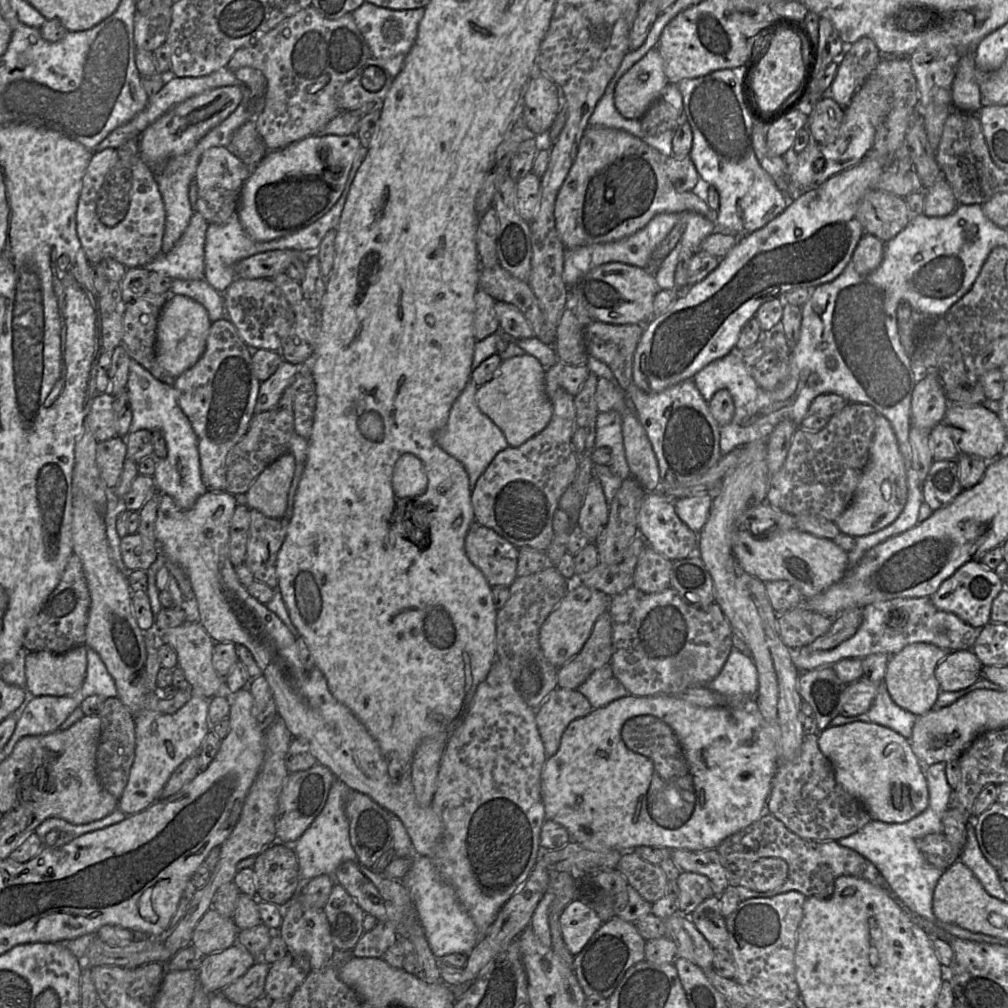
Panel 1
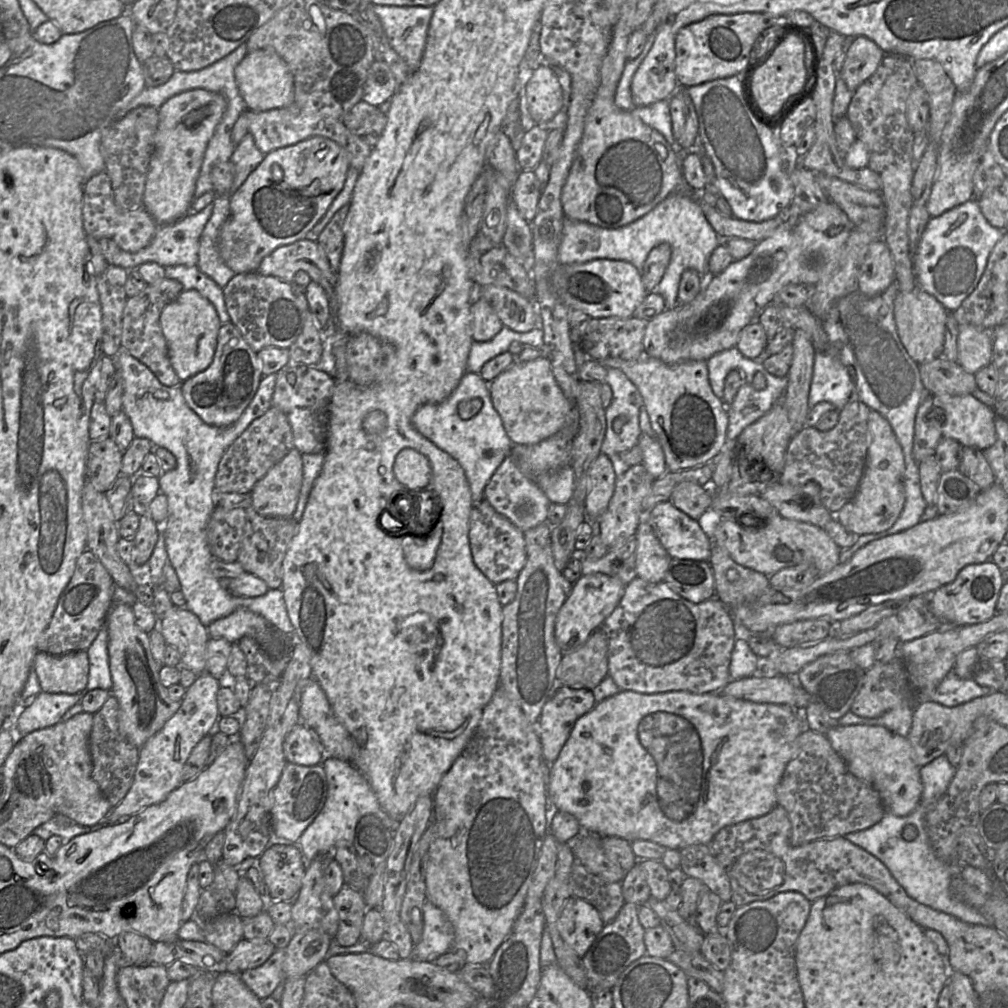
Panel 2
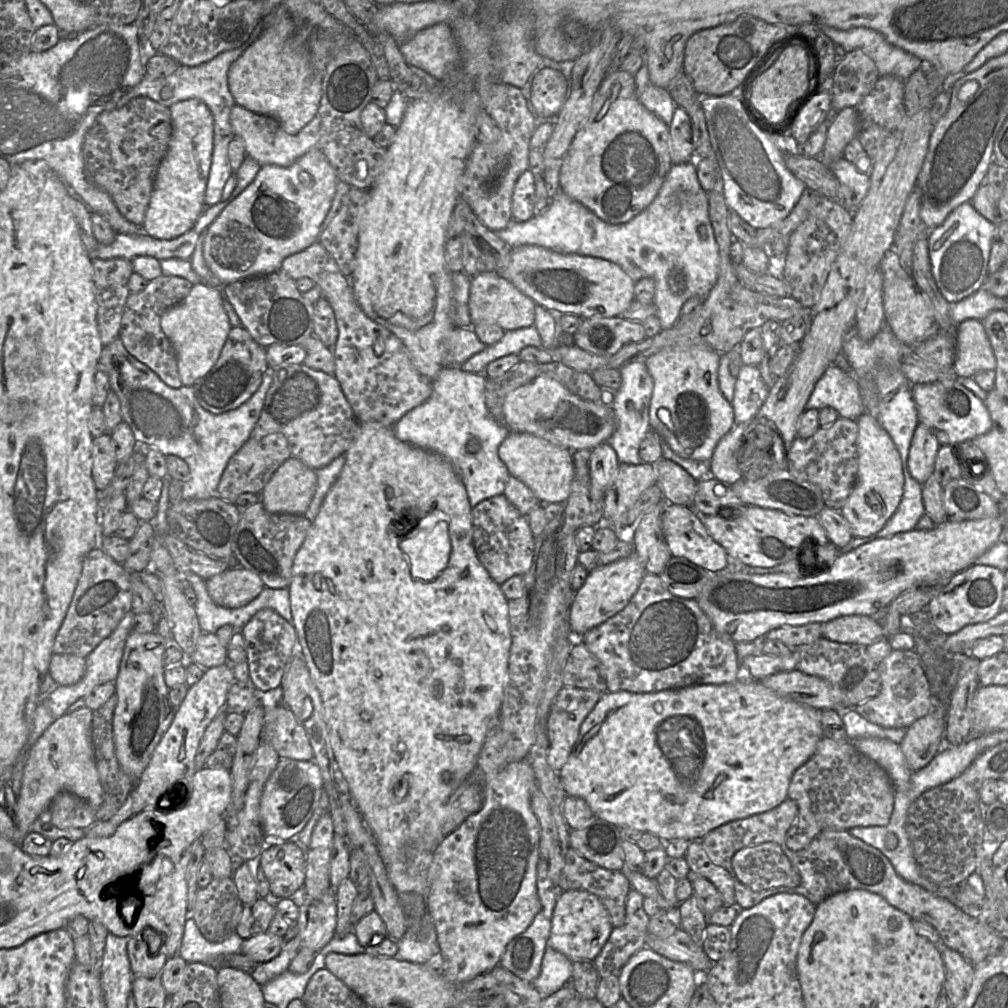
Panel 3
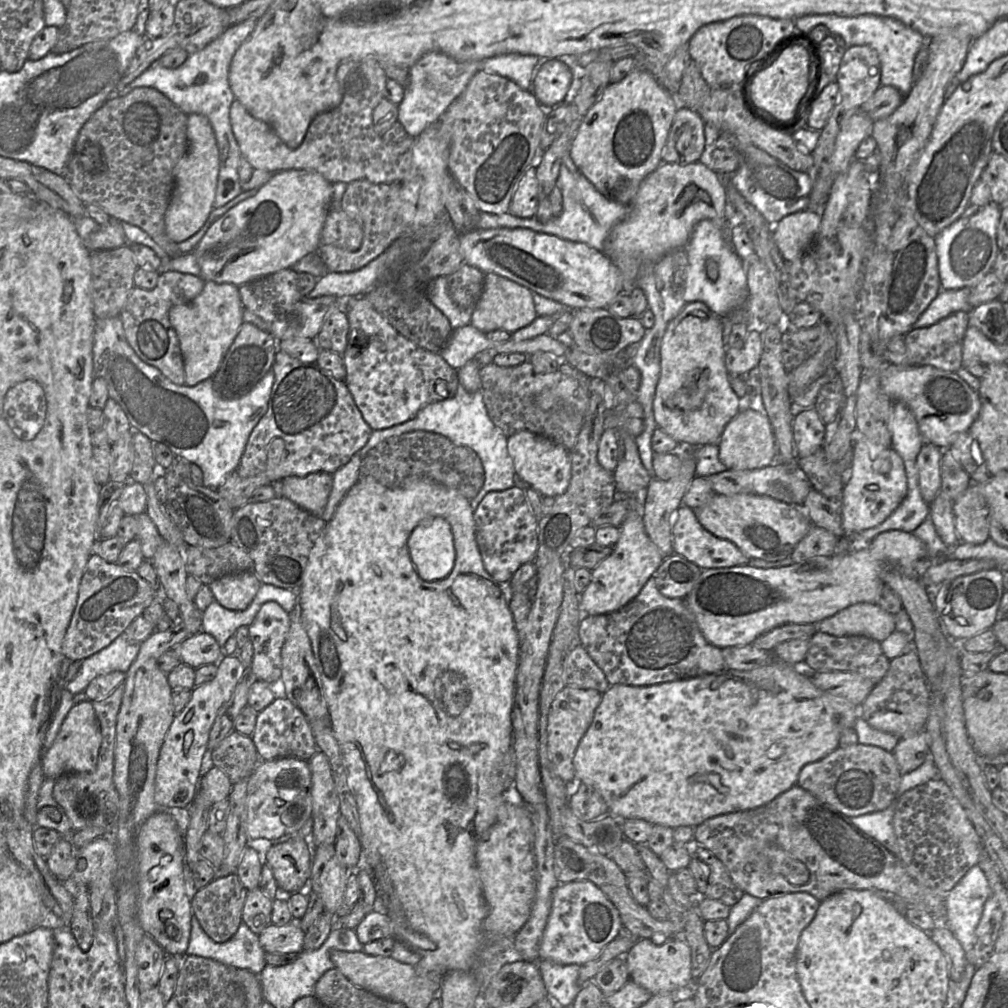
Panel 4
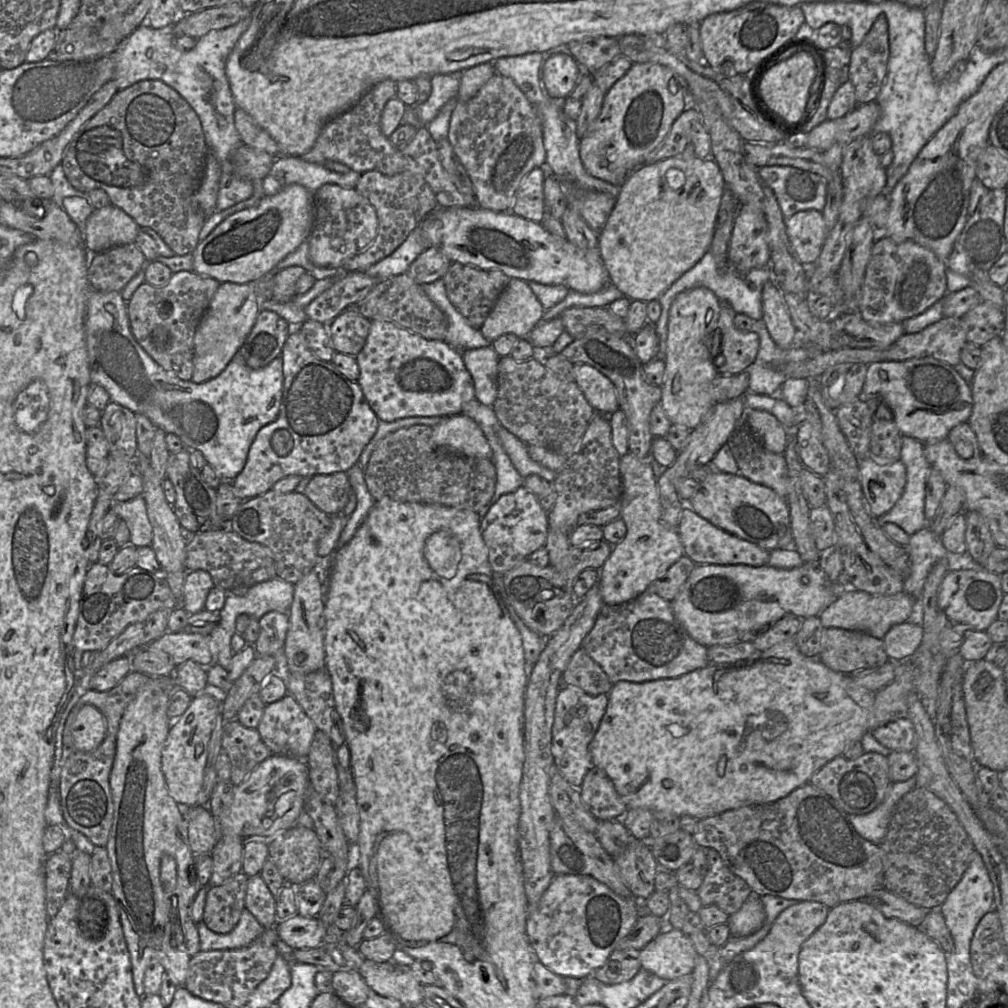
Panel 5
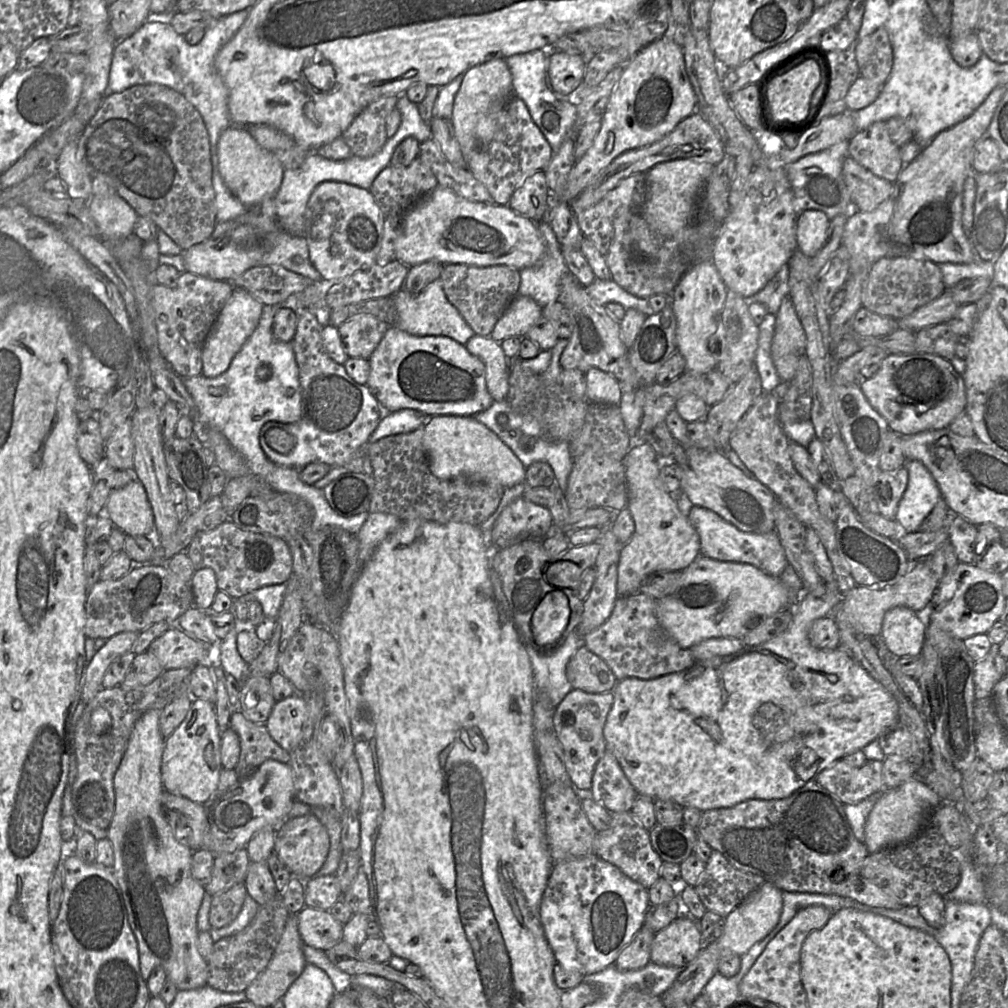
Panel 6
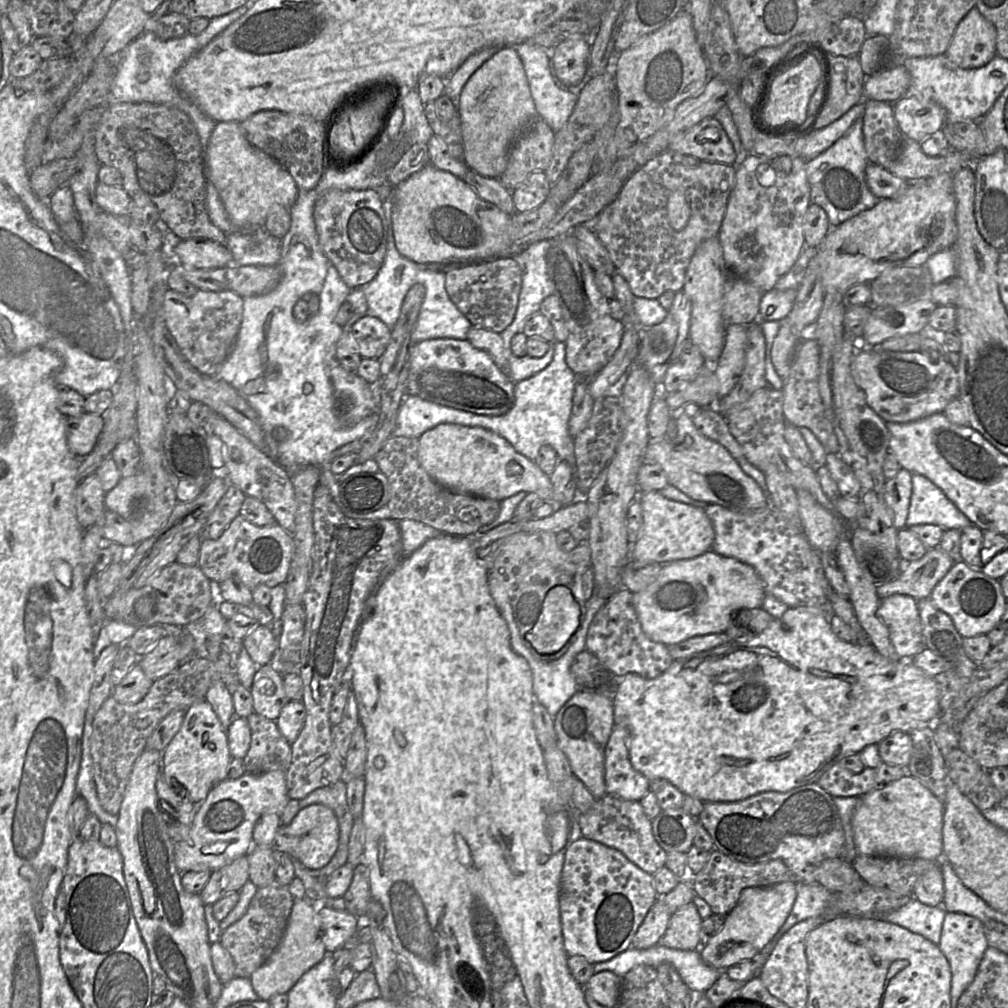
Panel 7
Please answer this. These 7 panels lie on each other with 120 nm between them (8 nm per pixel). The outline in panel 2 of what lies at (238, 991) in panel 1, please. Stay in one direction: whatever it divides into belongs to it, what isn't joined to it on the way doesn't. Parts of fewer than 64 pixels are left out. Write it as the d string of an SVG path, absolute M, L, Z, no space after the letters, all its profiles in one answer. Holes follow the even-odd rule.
M285 948L276 949L261 966L242 972L241 979L260 1000L263 1000L271 996L276 987L284 982L284 961Z

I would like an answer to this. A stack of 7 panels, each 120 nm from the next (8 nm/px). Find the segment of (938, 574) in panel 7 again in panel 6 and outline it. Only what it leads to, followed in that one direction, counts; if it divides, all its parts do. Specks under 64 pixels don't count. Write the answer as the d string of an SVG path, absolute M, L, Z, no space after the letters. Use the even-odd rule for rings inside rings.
M929 558L912 562L909 571L895 585L879 589L857 585L845 593L831 614L839 632L841 633L841 629L853 628L870 638L881 636L883 617L889 609L904 606L918 612L928 607L939 583L931 570L930 563Z

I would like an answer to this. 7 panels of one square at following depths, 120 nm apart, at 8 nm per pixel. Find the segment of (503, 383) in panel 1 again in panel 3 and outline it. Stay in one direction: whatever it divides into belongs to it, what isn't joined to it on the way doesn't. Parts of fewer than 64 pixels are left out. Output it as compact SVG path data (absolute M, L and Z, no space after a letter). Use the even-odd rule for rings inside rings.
M538 376L510 392L505 398L503 410L510 432L530 433L571 451L592 450L608 442L617 425L612 406L583 400L548 376Z

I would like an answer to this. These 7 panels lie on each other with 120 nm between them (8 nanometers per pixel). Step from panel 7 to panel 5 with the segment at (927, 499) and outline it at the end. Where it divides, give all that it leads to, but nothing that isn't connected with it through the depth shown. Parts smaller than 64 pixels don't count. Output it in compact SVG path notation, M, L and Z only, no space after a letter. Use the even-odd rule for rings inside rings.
M902 436L900 461L906 468L906 484L892 509L877 517L881 526L894 523L909 536L928 524L924 514L925 488L932 468L925 457L924 448L925 444L919 440Z

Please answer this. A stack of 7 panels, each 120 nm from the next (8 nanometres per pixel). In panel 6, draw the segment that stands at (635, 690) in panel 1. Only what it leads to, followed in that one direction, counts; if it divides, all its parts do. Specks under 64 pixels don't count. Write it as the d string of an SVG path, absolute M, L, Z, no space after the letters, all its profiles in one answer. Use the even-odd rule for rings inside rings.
M641 592L618 597L610 617L583 637L583 645L608 665L618 681L628 677L653 679L696 663L691 651L680 647L661 625L656 600Z

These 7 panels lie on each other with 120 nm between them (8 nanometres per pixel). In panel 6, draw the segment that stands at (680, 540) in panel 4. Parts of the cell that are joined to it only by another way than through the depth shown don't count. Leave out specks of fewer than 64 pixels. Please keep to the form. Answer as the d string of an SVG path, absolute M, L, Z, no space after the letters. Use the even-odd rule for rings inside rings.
M700 506L690 508L687 517L699 535L700 556L723 562L748 563L776 578L789 564L775 530L763 534L743 532L716 512Z

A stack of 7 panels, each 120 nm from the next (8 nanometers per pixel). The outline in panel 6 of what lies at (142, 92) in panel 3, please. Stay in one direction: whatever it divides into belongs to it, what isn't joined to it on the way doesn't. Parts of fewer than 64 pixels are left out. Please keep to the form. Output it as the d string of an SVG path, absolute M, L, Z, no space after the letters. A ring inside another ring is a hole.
M249 10L223 16L204 34L197 45L189 45L169 23L145 22L132 36L115 45L109 75L108 95L137 85L159 84L182 94L200 113L209 135L212 183L215 192L216 220L229 221L248 210L226 186L219 167L217 145L221 133L232 124L228 109L228 89L215 67L219 51L234 37L249 16Z

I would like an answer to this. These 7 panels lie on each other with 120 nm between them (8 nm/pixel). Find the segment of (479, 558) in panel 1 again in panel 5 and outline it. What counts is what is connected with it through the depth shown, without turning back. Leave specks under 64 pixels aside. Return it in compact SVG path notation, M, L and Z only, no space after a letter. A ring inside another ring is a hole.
M521 486L516 491L502 495L480 521L481 535L488 549L488 561L494 573L503 575L534 551L546 544L548 512L540 505L538 497Z

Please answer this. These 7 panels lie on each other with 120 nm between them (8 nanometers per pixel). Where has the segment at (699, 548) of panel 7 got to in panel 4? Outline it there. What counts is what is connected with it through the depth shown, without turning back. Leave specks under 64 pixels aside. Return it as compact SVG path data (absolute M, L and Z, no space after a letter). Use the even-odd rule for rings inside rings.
M645 491L629 495L629 512L620 525L620 537L613 552L591 570L591 580L579 595L585 615L600 615L617 611L630 603L641 591L648 579L655 575L664 557L645 531L643 514Z

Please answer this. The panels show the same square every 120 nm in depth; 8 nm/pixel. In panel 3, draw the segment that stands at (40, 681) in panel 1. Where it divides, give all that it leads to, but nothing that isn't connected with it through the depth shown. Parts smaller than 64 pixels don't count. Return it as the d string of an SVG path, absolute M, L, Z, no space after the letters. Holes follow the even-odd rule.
M53 653L50 658L48 675L59 686L76 684L83 678L85 672L86 661L84 657Z

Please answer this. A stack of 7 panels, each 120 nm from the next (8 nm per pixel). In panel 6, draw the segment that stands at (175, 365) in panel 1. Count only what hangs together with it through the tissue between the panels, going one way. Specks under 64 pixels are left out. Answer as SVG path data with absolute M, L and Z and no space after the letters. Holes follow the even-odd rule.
M233 287L231 296L219 312L205 339L202 349L201 374L203 376L209 378L217 377L228 369L234 356L256 329L262 314L263 305L244 288Z

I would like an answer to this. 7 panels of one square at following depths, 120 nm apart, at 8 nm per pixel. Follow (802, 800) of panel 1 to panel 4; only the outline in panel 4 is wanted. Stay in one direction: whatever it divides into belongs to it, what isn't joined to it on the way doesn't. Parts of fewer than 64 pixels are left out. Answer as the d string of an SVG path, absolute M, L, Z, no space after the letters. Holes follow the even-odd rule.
M857 743L839 746L824 758L805 765L799 773L797 785L853 818L886 809L896 796L901 776L892 752Z

